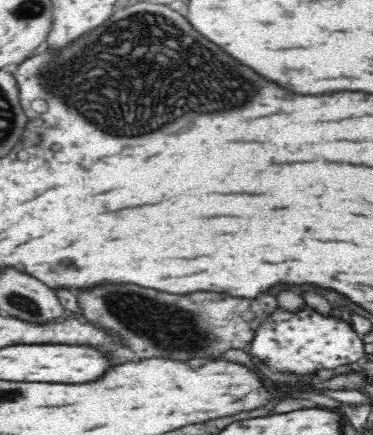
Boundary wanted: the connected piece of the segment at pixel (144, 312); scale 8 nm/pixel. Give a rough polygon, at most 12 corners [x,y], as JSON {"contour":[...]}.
{"contour":[[136,284],[80,290],[138,358],[246,348],[278,306]]}

